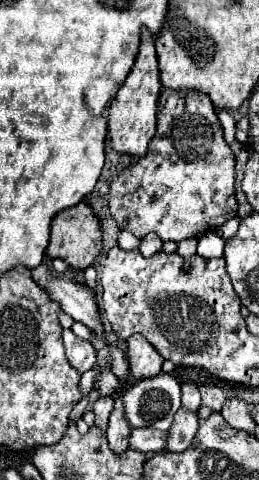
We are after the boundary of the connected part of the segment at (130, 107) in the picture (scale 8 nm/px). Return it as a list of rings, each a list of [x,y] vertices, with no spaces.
[[[149,30],[141,32],[141,46],[137,60],[119,88],[115,100],[109,104],[109,142],[111,148],[119,154],[129,154],[129,156],[145,156],[149,140],[155,136],[155,114],[157,114],[157,98],[161,92],[161,82],[157,74],[157,56],[155,56],[155,40]]]

